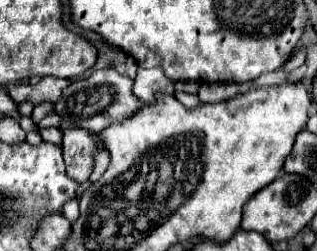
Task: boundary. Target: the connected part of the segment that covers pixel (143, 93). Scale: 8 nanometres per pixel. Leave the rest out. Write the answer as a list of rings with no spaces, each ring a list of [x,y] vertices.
[[[139,69],[137,77],[135,77],[133,91],[135,91],[135,95],[143,103],[151,105],[151,103],[157,101],[157,97],[155,97],[157,93],[169,93],[169,95],[173,95],[173,81],[167,79],[165,73],[159,71],[159,69],[151,69],[151,71]]]

